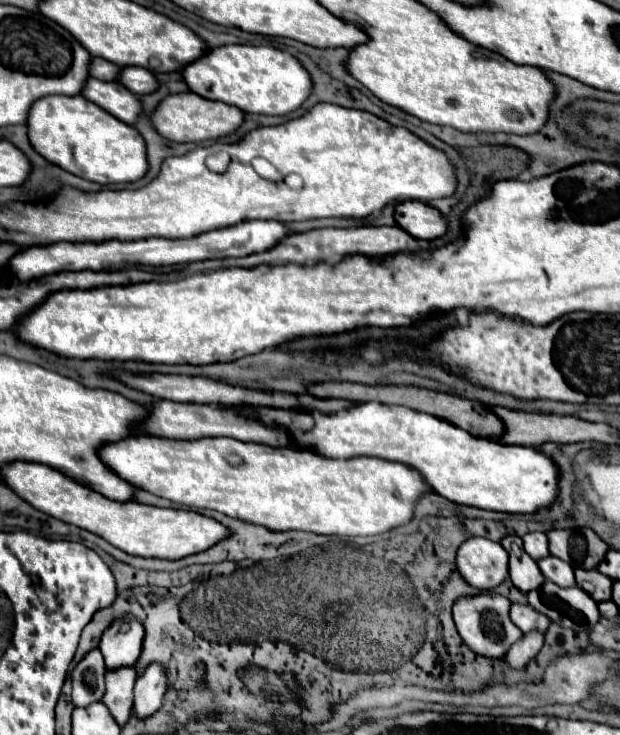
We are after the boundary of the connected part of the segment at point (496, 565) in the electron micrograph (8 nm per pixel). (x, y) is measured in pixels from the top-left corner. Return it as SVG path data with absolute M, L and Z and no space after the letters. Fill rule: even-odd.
M470 537L458 549L458 571L476 589L488 591L508 579L508 553L496 541Z

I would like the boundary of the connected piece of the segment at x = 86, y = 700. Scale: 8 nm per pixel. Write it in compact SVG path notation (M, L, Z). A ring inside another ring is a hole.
M100 649L88 651L72 671L72 701L76 707L100 701L104 695L104 657Z

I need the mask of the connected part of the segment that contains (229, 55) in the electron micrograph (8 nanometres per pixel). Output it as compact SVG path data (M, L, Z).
M222 45L208 49L198 57L198 61L192 61L182 69L182 77L188 89L204 99L222 101L242 109L244 113L262 115L286 115L298 109L312 89L308 71L298 59L286 51L264 45Z

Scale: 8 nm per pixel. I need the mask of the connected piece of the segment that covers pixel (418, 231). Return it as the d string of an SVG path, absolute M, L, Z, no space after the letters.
M407 200L398 203L394 209L396 225L400 225L406 233L412 233L416 239L436 239L446 231L444 217L430 205L422 201Z

